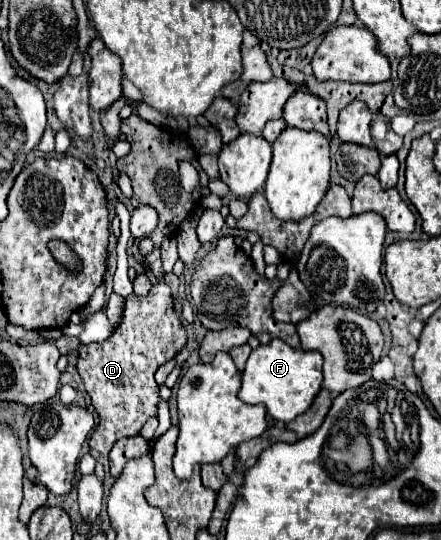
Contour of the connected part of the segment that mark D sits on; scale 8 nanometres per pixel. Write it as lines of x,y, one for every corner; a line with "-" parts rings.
155,283
147,297
125,297
121,323
103,343
79,347
77,371
99,415
99,423
89,439
91,451
109,455
117,439
137,435
149,417
157,417
157,405
161,399
159,385
155,383
153,375
163,363
173,359
185,347
185,343
187,333
175,315
169,285

